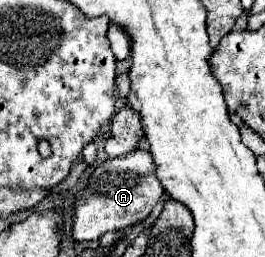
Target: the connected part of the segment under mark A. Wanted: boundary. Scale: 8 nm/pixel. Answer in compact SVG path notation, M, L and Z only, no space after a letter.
M137 149L121 159L109 159L91 173L85 191L75 199L71 237L73 241L89 241L99 239L99 235L107 231L123 231L133 227L149 217L161 195L163 185L157 181L149 151Z

